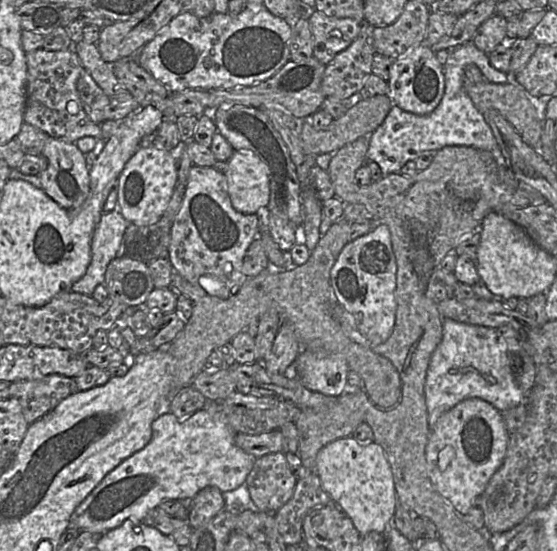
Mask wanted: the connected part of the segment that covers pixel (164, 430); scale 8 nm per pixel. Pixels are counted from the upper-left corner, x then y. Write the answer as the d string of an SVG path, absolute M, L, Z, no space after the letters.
M204 409L185 418L177 418L172 413L158 415L152 423L150 442L123 460L102 479L76 507L70 517L69 527L102 535L120 526L126 519L143 522L148 512L165 500L190 501L208 486L216 487L222 493L237 489L245 483L256 459L236 445L235 435L233 429L219 419L213 419Z

